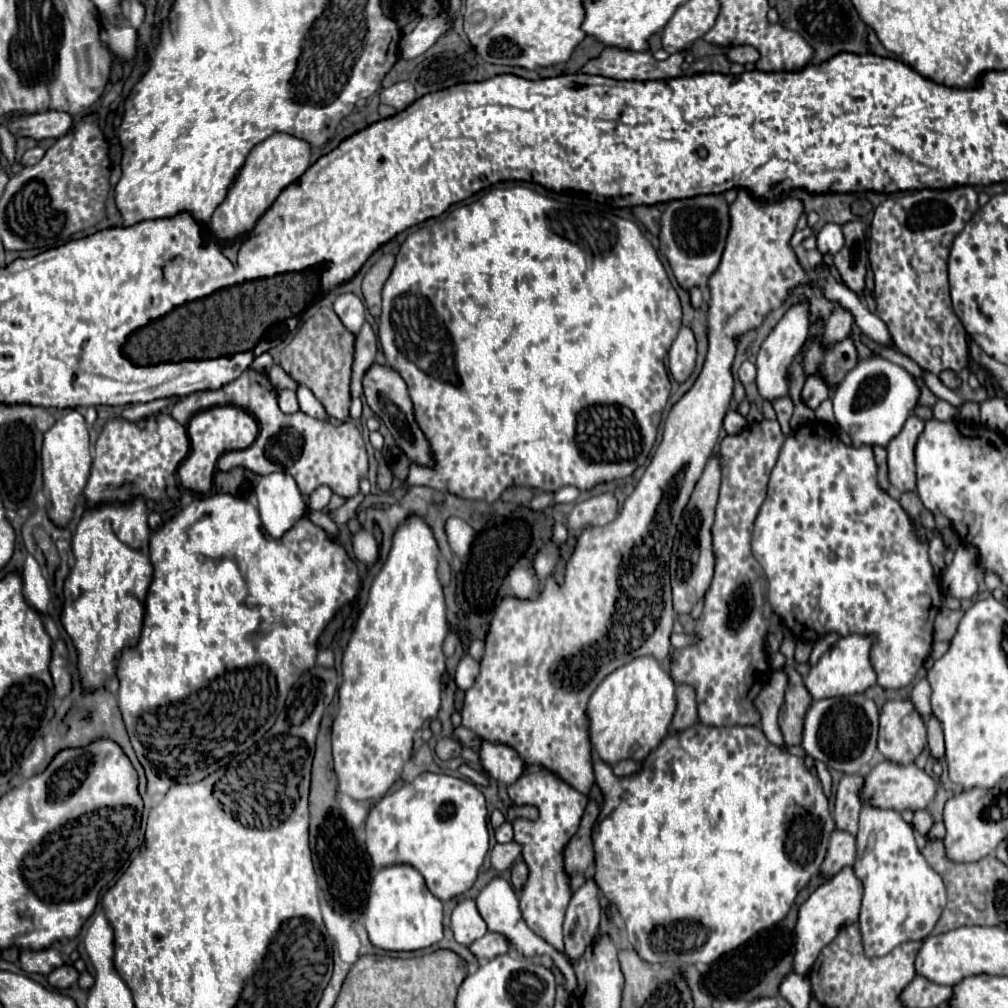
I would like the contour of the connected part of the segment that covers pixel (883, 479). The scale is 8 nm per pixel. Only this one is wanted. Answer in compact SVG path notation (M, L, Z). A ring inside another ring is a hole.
M875 447L875 461L877 461L877 483L883 491L889 491L889 481L887 481L887 453L883 447Z

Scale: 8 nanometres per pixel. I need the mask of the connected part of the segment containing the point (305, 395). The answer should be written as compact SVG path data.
M299 385L295 393L297 393L297 399L299 399L299 405L301 405L301 411L303 411L303 413L307 413L307 415L311 415L311 417L315 417L315 419L319 417L319 413L325 413L325 409L323 409L321 403L317 401L317 397L311 393L311 389Z

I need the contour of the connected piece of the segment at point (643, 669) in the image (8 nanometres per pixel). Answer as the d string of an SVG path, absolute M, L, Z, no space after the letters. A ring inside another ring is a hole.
M637 657L615 669L599 683L587 707L595 753L609 765L623 759L643 761L667 735L675 705L675 683L655 657Z

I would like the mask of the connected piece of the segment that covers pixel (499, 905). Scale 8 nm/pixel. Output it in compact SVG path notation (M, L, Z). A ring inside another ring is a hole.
M495 877L489 885L485 885L485 889L483 889L483 891L479 893L479 897L477 897L477 909L479 909L481 917L485 919L489 931L495 931L495 933L505 935L505 937L509 939L511 947L513 947L517 953L521 953L521 955L525 955L525 957L543 955L543 953L545 953L545 955L551 955L551 957L553 957L553 963L561 969L561 973L563 973L563 977L565 977L565 991L567 991L567 993L571 993L571 991L577 987L573 969L571 969L569 961L565 959L565 955L559 953L555 947L549 947L549 943L545 943L545 941L543 941L541 937L537 937L537 935L533 935L533 931L529 931L529 927L525 927L525 921L521 919L521 911L519 911L519 903L517 903L517 893L515 893L515 889L513 889L503 877Z

